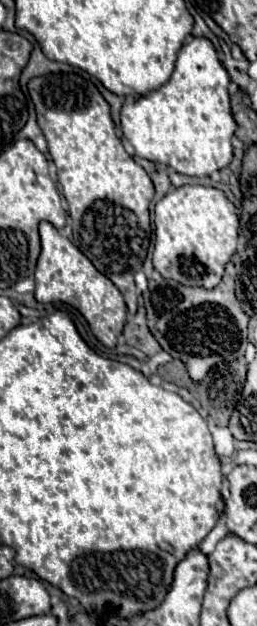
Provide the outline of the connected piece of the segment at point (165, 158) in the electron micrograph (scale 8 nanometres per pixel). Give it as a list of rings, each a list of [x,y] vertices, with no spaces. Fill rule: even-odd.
[[[193,37],[181,47],[181,51],[177,55],[175,71],[167,83],[163,83],[159,89],[147,93],[147,95],[129,97],[123,103],[121,131],[129,139],[129,143],[133,145],[137,157],[169,165],[181,175],[207,177],[213,171],[227,167],[233,157],[231,137],[237,129],[237,123],[231,117],[227,87],[229,87],[229,75],[227,75],[225,67],[221,65],[213,43],[205,37]]]

